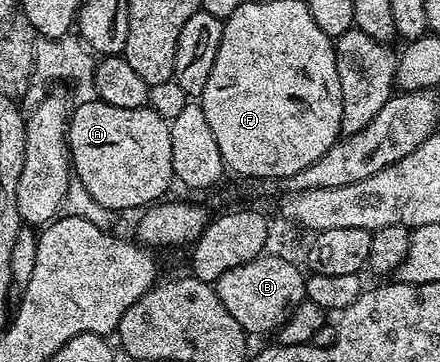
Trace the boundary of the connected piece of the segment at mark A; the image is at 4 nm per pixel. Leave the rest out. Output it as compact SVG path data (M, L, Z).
M98 97L89 103L77 102L68 117L68 153L74 174L82 179L90 196L100 205L119 213L135 212L161 202L167 196L164 194L168 186L174 183L170 161L170 123L158 117L158 113L149 106L118 109L118 105L103 103Z

